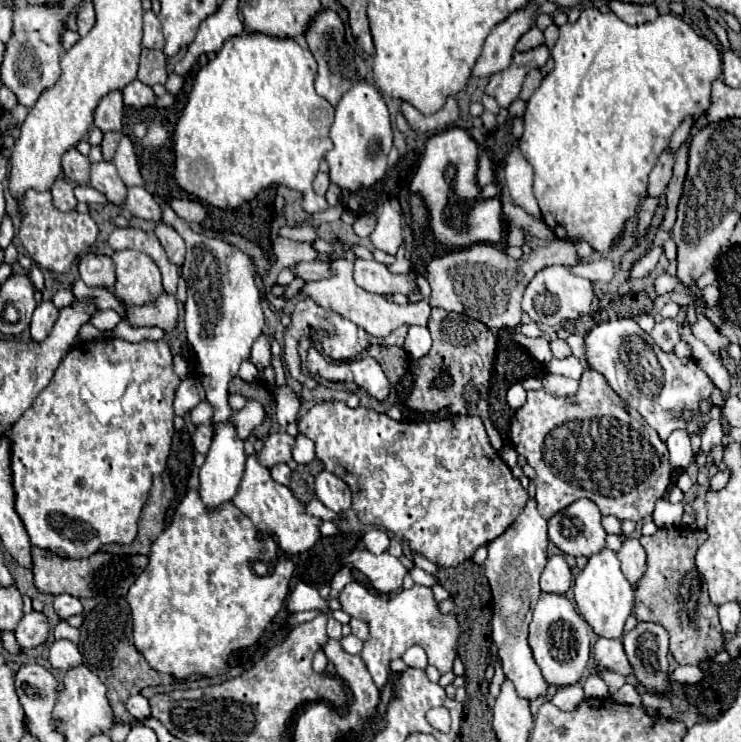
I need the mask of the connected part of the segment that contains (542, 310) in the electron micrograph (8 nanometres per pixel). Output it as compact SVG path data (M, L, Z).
M548 266L540 270L528 284L524 298L522 298L522 310L534 322L540 322L546 326L560 326L568 320L576 320L584 314L590 314L592 298L594 298L594 292L592 292L590 280L570 274L566 266Z

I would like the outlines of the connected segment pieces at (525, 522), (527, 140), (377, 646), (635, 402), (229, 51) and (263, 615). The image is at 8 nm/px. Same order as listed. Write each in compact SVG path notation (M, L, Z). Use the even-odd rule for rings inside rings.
M530 500L518 520L496 540L488 544L488 558L484 568L490 576L490 588L494 598L494 616L492 616L492 642L498 648L498 660L502 664L504 676L512 680L516 694L528 702L546 696L548 684L534 662L532 648L528 644L528 624L532 620L532 606L538 602L540 590L540 572L548 560L548 532L546 520L538 514L536 502Z
M590 6L582 10L574 24L560 26L552 58L556 62L554 70L528 100L524 134L518 146L534 168L532 190L542 218L556 238L586 240L596 252L606 254L618 244L626 220L636 214L638 202L648 194L648 174L670 144L672 132L684 116L702 114L710 106L710 84L722 72L720 52L674 14L630 26L616 14L602 14Z
M350 582L340 592L338 600L346 614L366 622L370 628L370 638L364 642L362 660L366 662L378 688L382 688L388 680L388 662L392 658L400 658L402 652L410 646L422 646L428 654L428 664L436 666L440 674L452 672L452 662L458 658L462 628L456 614L440 612L440 606L430 588L414 584L410 590L400 590L398 594L384 598L358 582Z
M632 318L600 322L598 326L594 326L586 334L586 360L594 370L604 374L604 378L620 398L624 398L644 416L644 420L658 432L664 442L678 428L688 430L690 436L700 430L700 424L686 424L676 420L676 410L700 412L700 400L710 402L714 382L696 364L694 358L678 358L672 352L662 352L650 338L650 334L642 332Z
M242 34L242 36L234 36L230 38L222 50L216 54L214 60L210 60L206 66L202 66L194 78L194 86L192 86L192 92L188 96L188 102L182 110L182 116L178 118L176 122L176 128L174 128L174 180L176 184L186 190L188 194L200 198L202 202L210 204L210 206L216 206L216 208L222 208L222 210L228 210L228 208L238 208L242 206L244 202L250 202L252 198L258 196L260 190L268 188L268 186L274 186L274 184L282 184L286 188L292 188L292 190L298 190L304 194L304 210L315 214L317 212L324 212L328 210L328 204L326 199L321 196L316 196L314 190L312 190L312 180L318 172L318 164L320 160L324 158L324 154L328 152L329 148L333 148L333 144L330 140L330 124L334 120L334 108L316 94L314 90L314 76L316 76L316 60L312 56L312 52L308 48L302 48L296 40L292 38L270 38L270 36L264 36L264 34Z
M188 492L176 508L172 524L154 540L146 570L130 588L132 638L136 650L156 672L174 678L190 674L206 678L224 676L230 670L228 656L256 644L286 600L294 564L290 558L280 554L278 546L274 546L274 540L264 546L254 524L234 504L222 506L218 512L206 512L198 492ZM254 562L272 564L274 572L264 577L256 576L252 572Z

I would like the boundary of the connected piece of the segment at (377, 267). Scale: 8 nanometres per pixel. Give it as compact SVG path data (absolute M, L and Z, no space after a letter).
M356 260L354 280L360 288L382 296L388 292L408 294L414 288L414 282L408 276L394 276L384 264L378 264L376 260Z

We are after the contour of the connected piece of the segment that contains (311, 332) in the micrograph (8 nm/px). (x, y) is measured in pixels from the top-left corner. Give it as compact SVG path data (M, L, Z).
M302 298L294 312L292 312L292 324L286 330L286 344L284 344L284 360L288 364L290 374L300 380L302 384L306 384L304 374L300 370L300 356L298 356L298 344L302 338L308 338L310 342L314 342L318 348L322 348L322 352L332 358L332 360L354 360L362 350L366 350L372 344L380 344L384 348L390 346L404 346L404 336L408 332L408 326L400 326L396 330L392 330L386 338L374 338L372 334L364 332L364 328L360 328L358 324L352 324L352 320L344 320L342 316L336 316L336 312L328 312L328 308L320 308L318 304L312 304L312 300Z

